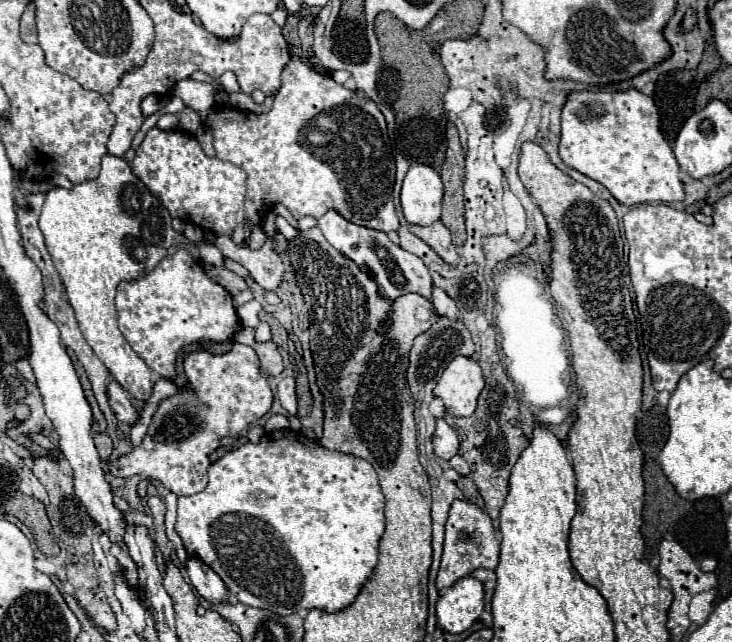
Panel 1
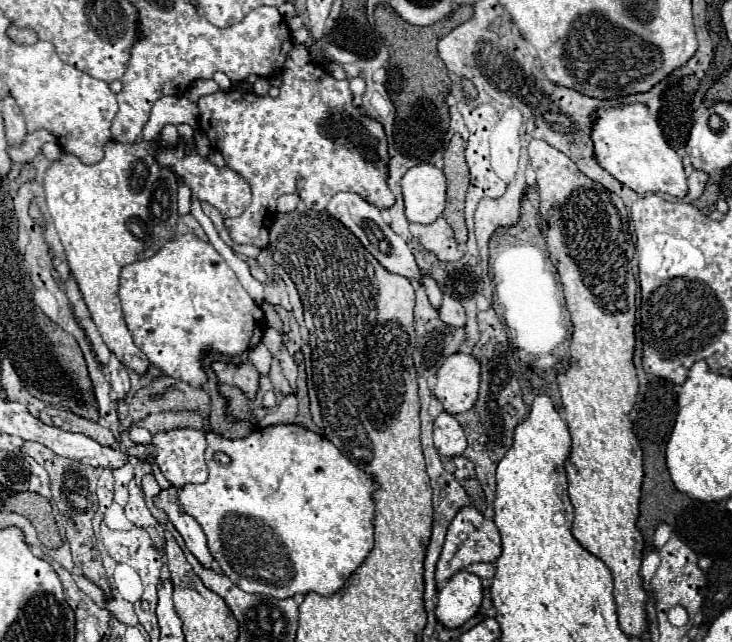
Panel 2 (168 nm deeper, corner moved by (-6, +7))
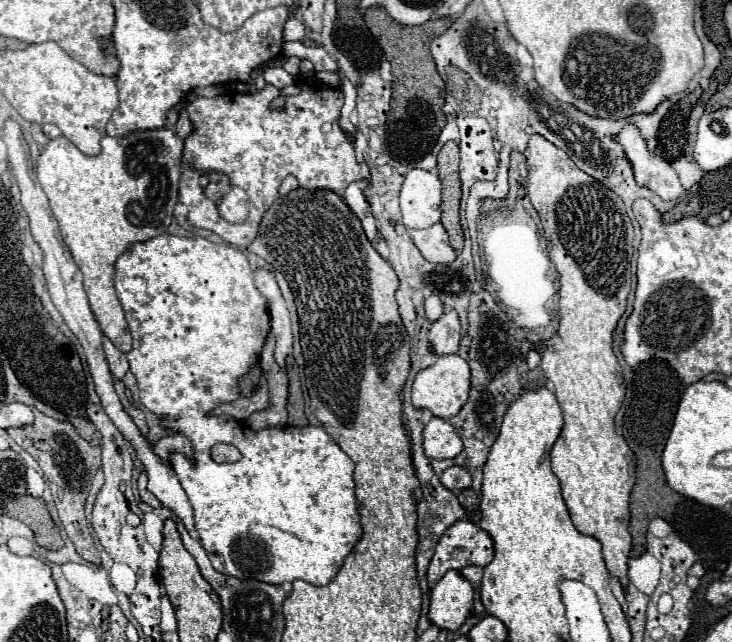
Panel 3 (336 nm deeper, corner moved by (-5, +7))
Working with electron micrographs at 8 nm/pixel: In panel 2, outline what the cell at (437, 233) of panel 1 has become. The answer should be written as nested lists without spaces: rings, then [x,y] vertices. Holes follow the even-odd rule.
[[[440,216],[432,224],[410,224],[410,232],[414,234],[414,238],[420,240],[426,250],[436,254],[444,262],[454,262],[464,256],[454,240],[454,230],[444,216]]]

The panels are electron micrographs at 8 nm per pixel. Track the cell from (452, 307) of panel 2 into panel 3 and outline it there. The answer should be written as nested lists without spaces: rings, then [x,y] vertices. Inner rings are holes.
[[[447,308],[445,314],[431,324],[429,328],[429,344],[433,348],[435,356],[443,356],[443,354],[455,354],[459,348],[459,340],[461,340],[461,326],[459,326],[459,318],[457,312],[453,308]]]

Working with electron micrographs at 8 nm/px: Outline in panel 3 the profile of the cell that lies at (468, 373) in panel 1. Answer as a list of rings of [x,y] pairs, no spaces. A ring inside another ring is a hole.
[[[459,354],[441,356],[441,358],[437,358],[435,364],[431,364],[431,366],[427,366],[427,368],[417,372],[417,376],[413,380],[413,388],[411,388],[413,408],[417,408],[417,410],[431,410],[433,416],[449,420],[467,402],[469,380],[471,380],[469,364]]]

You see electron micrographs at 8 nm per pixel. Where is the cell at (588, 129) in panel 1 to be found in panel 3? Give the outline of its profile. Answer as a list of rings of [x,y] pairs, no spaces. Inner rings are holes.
[[[635,124],[625,126],[625,130],[621,130],[617,140],[625,146],[627,158],[633,162],[635,180],[639,186],[647,186],[663,200],[671,202],[679,200],[685,194],[673,166],[649,150],[647,142],[639,136]]]

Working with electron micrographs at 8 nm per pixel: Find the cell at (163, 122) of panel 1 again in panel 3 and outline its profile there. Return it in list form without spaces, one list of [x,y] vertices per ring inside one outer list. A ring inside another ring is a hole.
[[[157,128],[157,130],[131,132],[119,138],[103,136],[101,152],[97,156],[85,156],[65,136],[59,136],[59,138],[49,140],[37,158],[37,178],[59,222],[61,236],[65,244],[69,246],[75,258],[75,264],[83,272],[83,278],[85,278],[83,284],[89,296],[91,310],[99,322],[101,332],[121,352],[131,350],[131,336],[129,336],[129,326],[123,316],[123,308],[115,294],[115,286],[111,282],[115,274],[115,260],[127,250],[129,244],[145,242],[149,238],[155,238],[167,232],[171,218],[173,218],[173,208],[177,204],[177,186],[179,186],[179,176],[181,176],[179,172],[181,152],[183,152],[183,140],[175,134],[175,130]]]

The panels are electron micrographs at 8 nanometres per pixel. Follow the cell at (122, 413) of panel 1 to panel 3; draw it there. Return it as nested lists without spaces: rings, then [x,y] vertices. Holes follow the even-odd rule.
[[[103,336],[103,348],[105,348],[105,354],[107,354],[107,362],[109,362],[111,374],[113,374],[117,380],[121,380],[121,378],[127,374],[127,370],[129,370],[127,354],[121,352],[121,350],[117,350],[107,336]]]

